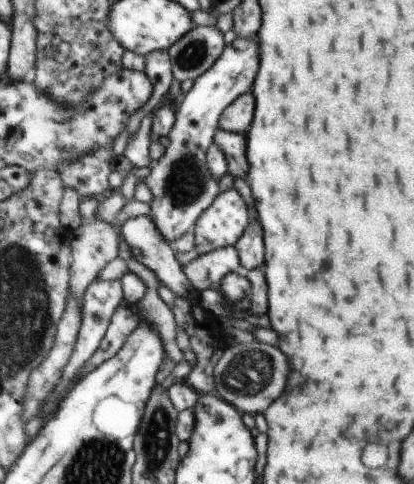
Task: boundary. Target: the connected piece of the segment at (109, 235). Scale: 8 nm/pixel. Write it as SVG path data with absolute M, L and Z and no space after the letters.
M97 218L83 219L82 224L75 231L73 241L74 255L71 266L71 291L79 301L85 301L89 287L98 281L99 273L103 271L117 257L121 257L121 241L123 241L122 229L113 227L106 221Z

